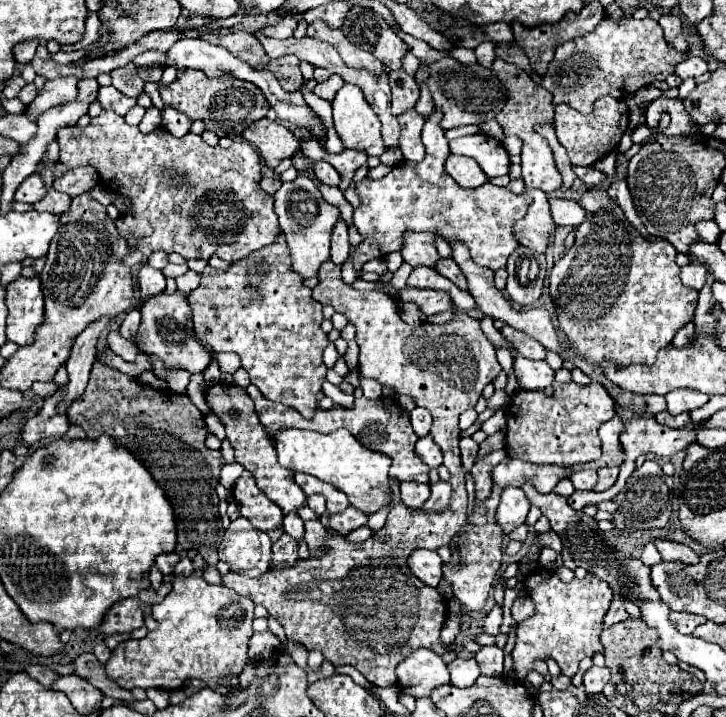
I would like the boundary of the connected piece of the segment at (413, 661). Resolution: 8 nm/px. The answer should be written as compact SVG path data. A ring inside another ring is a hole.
M418 648L408 658L404 658L396 668L396 676L400 690L414 698L430 696L434 688L450 682L446 662L440 654L428 648Z

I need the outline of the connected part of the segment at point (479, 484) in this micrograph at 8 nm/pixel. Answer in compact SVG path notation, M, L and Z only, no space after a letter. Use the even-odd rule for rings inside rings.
M496 450L492 454L488 454L484 460L478 460L470 474L472 474L472 480L474 480L474 486L476 486L476 504L484 504L488 498L490 498L490 492L492 492L492 478L490 478L490 470L492 466L500 464L504 458L506 458L506 450Z

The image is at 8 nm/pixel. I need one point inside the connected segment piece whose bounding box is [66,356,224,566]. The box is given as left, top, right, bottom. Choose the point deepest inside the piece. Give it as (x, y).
(164, 430)

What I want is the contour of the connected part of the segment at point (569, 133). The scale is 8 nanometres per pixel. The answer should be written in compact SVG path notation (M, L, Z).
M612 96L598 98L594 102L594 110L590 114L580 114L574 108L570 108L568 104L558 104L554 110L556 110L556 116L554 116L556 136L558 136L560 144L566 148L570 162L574 166L592 166L596 160L604 158L612 150L616 150L622 134L626 132L626 128L630 124L628 106L624 104L624 100L616 100Z

